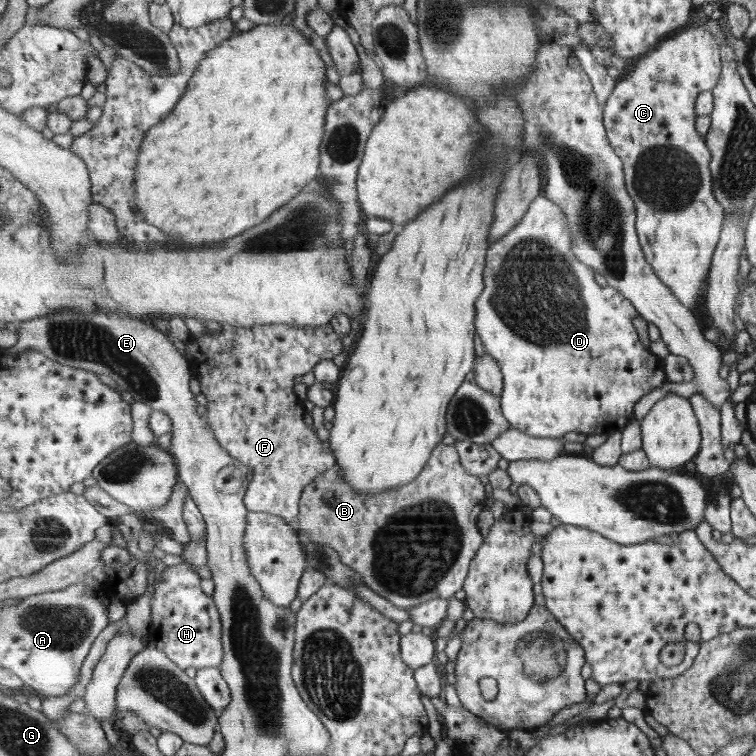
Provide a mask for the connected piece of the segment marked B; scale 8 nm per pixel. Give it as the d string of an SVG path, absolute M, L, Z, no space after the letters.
M441 444L437 446L428 463L429 464L425 466L425 470L423 470L411 484L374 495L362 495L358 493L356 488L345 480L345 474L344 471L341 470L341 466L336 465L333 469L327 470L325 474L321 474L319 478L313 480L311 484L305 486L302 499L300 500L300 513L298 516L300 521L297 523L299 527L307 532L307 534L310 534L314 540L317 539L319 545L325 545L337 551L341 560L358 573L361 581L367 583L377 594L384 596L399 608L410 609L411 607L432 601L435 598L451 599L459 590L464 590L465 578L467 578L467 574L469 574L469 566L471 566L471 562L475 559L475 554L480 553L481 546L484 545L483 534L479 532L479 526L477 526L479 514L486 509L487 506L485 502L488 501L487 490L485 490L485 484L481 482L481 478L469 474L462 466L460 452L457 451L454 444L449 446L447 446L447 444Z

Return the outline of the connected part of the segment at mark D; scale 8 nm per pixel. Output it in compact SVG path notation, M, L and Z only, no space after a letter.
M544 194L539 195L533 201L528 213L523 220L511 232L497 240L489 247L488 261L485 267L485 290L477 300L476 327L478 336L482 340L483 347L488 354L493 355L500 363L504 374L504 391L501 396L502 410L505 417L514 428L539 438L561 439L569 432L582 433L584 435L606 435L607 438L621 433L627 425L634 420L634 408L637 402L652 390L660 387L666 381L663 359L652 354L644 343L641 342L640 332L633 324L633 318L640 316L640 312L634 304L615 287L609 285L599 286L595 282L595 269L581 262L572 249L574 247L574 236L568 225L568 218L561 206L549 201Z

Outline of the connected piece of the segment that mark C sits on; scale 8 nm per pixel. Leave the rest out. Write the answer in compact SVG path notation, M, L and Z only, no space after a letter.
M703 26L687 29L671 36L670 39L665 39L661 44L652 49L646 54L641 61L637 63L635 69L631 74L622 75L619 78L616 89L609 97L609 100L604 105L604 125L608 130L608 137L624 162L624 173L626 174L626 187L629 194L632 195L632 200L636 203L637 220L636 227L640 238L641 246L646 254L647 260L653 265L657 276L677 295L677 298L685 306L691 308L699 308L701 304L701 294L705 284L708 284L708 274L712 267L712 260L717 250L721 233L723 232L726 211L721 203L717 201L713 190L713 177L710 165L712 164L712 151L709 150L706 137L697 130L696 120L698 117L696 111L696 104L701 93L705 91L713 91L720 81L723 70L723 63L721 60L721 46L716 41L710 30Z

